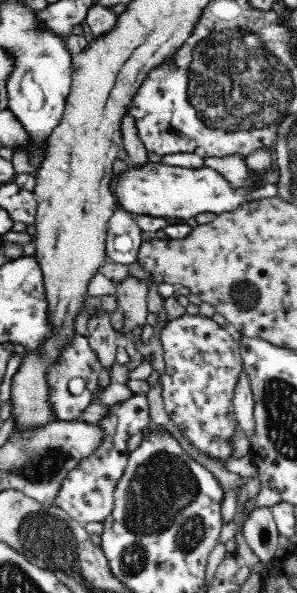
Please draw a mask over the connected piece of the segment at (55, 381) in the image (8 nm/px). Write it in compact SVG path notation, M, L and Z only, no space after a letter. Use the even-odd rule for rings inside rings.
M74 333L73 337L65 344L61 350L57 361L47 370L46 382L49 386L50 408L53 415L58 420L78 420L82 410L88 406L93 400L93 392L98 387L98 376L100 376L102 367L98 363L96 353L89 345L89 340L78 333ZM72 378L82 378L84 382L84 390L73 394L70 392L70 380Z

